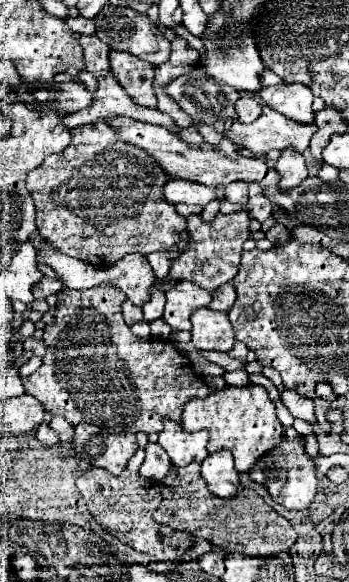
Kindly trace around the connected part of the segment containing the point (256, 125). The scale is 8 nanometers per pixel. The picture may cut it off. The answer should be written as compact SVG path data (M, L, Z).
M264 107L262 115L250 125L234 121L232 127L226 131L226 137L238 143L240 147L250 149L256 155L268 153L270 149L286 149L286 147L304 153L314 133L316 133L314 121L302 125L298 121L280 115L274 109Z

